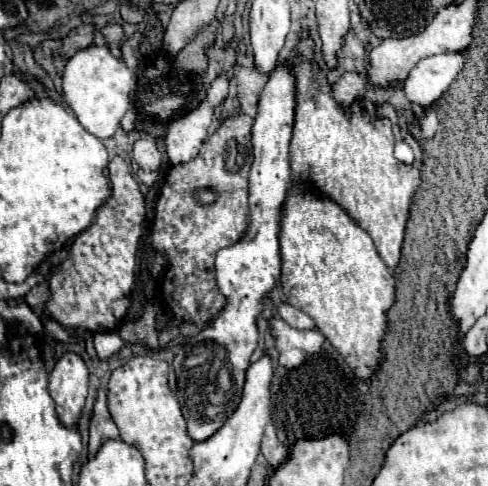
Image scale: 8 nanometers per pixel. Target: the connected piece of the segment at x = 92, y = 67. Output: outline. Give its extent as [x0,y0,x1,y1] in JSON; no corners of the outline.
[63,45,137,139]

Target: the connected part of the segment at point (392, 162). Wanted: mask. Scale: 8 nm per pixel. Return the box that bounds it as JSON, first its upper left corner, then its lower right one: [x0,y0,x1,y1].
[291,39,421,269]

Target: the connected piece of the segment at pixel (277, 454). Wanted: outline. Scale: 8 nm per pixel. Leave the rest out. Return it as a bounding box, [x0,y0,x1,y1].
[261,423,287,469]

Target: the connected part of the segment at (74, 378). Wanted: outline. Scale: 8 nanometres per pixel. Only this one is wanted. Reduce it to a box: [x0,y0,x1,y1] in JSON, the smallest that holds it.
[49,353,89,427]

